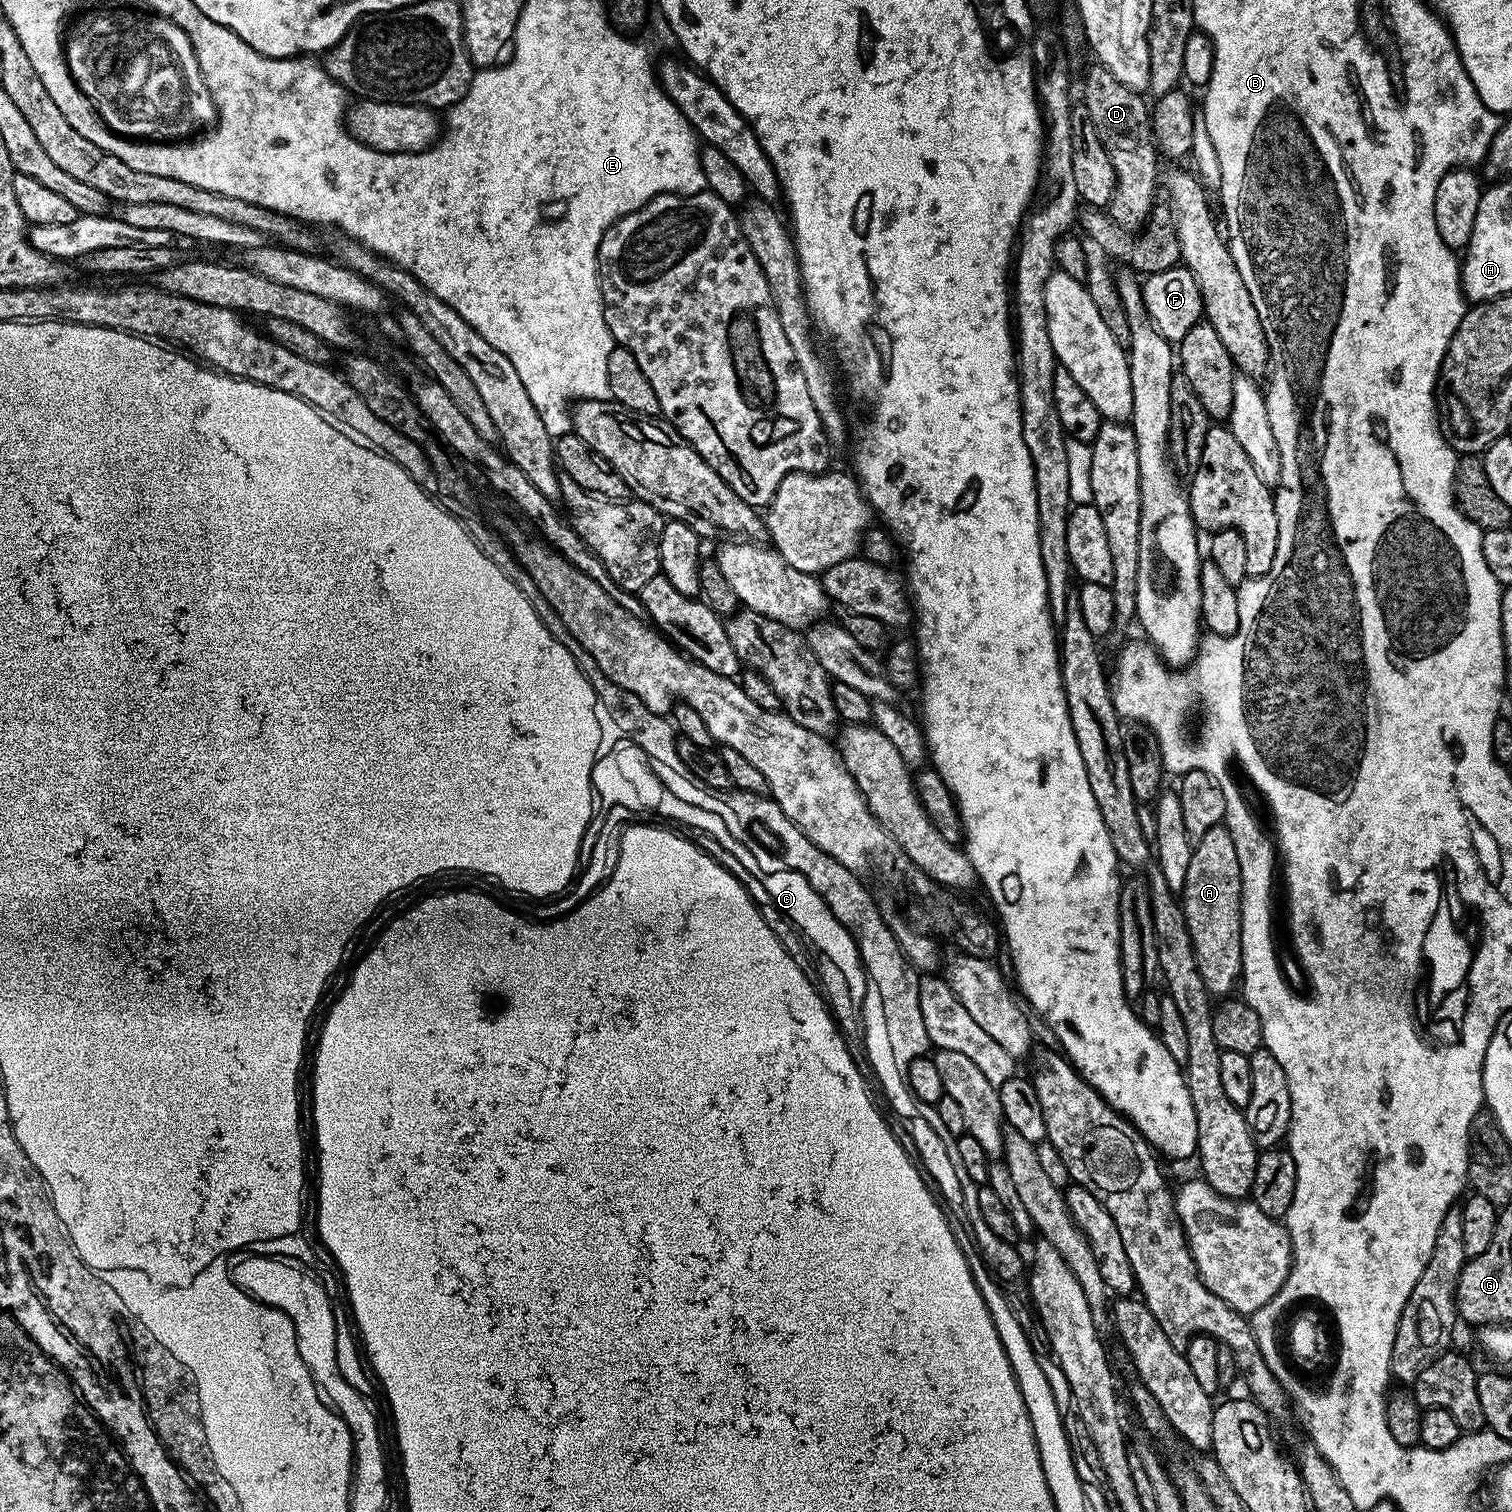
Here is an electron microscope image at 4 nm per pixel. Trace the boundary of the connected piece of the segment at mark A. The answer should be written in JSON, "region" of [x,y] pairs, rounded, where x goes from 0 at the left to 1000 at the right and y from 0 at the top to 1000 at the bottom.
{"region":[[[812,545],[800,546],[795,554],[788,559],[787,573],[785,573],[784,586],[782,589],[782,600],[784,612],[787,616],[787,623],[790,626],[790,631],[792,636],[792,644],[795,644],[795,649],[802,659],[810,660],[815,653],[821,648],[823,637],[821,636],[821,612],[824,610],[823,596],[821,595],[821,578],[819,573],[819,563],[816,562],[816,554]]]}

